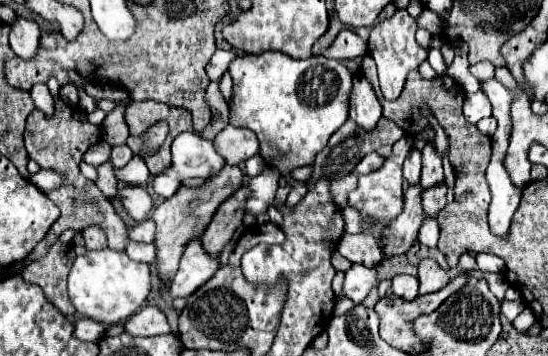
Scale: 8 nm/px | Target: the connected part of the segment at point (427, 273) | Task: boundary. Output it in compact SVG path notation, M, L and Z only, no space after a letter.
M425 258L419 262L419 294L429 294L445 288L451 276L435 260Z

